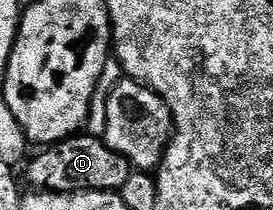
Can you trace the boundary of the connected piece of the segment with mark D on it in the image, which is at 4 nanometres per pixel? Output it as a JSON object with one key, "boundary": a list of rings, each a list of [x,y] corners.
{"boundary":[[[76,134],[44,147],[40,156],[32,155],[27,168],[27,180],[35,190],[49,192],[81,192],[84,190],[118,190],[129,182],[132,167],[121,154],[117,154],[98,135]]]}

